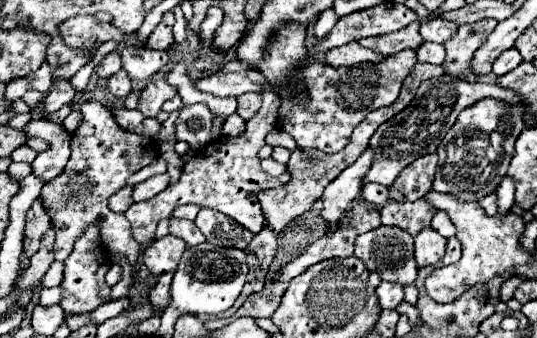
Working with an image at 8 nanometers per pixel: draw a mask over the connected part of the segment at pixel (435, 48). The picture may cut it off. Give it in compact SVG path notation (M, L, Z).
M424 42L418 50L418 62L430 62L430 64L442 64L444 62L444 46L436 42Z

